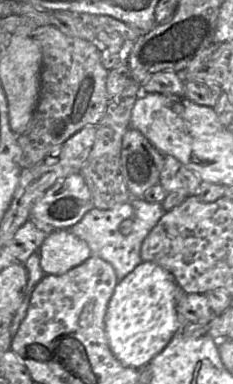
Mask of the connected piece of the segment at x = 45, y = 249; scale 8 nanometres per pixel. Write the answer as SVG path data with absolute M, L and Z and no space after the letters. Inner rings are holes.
M67 229L53 230L39 248L45 274L61 275L92 256L87 243Z

